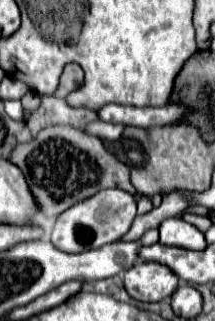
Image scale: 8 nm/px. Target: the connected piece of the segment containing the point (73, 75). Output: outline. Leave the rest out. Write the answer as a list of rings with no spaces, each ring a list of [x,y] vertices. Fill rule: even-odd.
[[[69,63],[69,65],[65,65],[65,69],[61,73],[59,87],[53,95],[55,97],[67,97],[67,93],[71,93],[73,89],[77,89],[81,85],[81,81],[83,81],[83,71],[79,69],[77,63]]]

